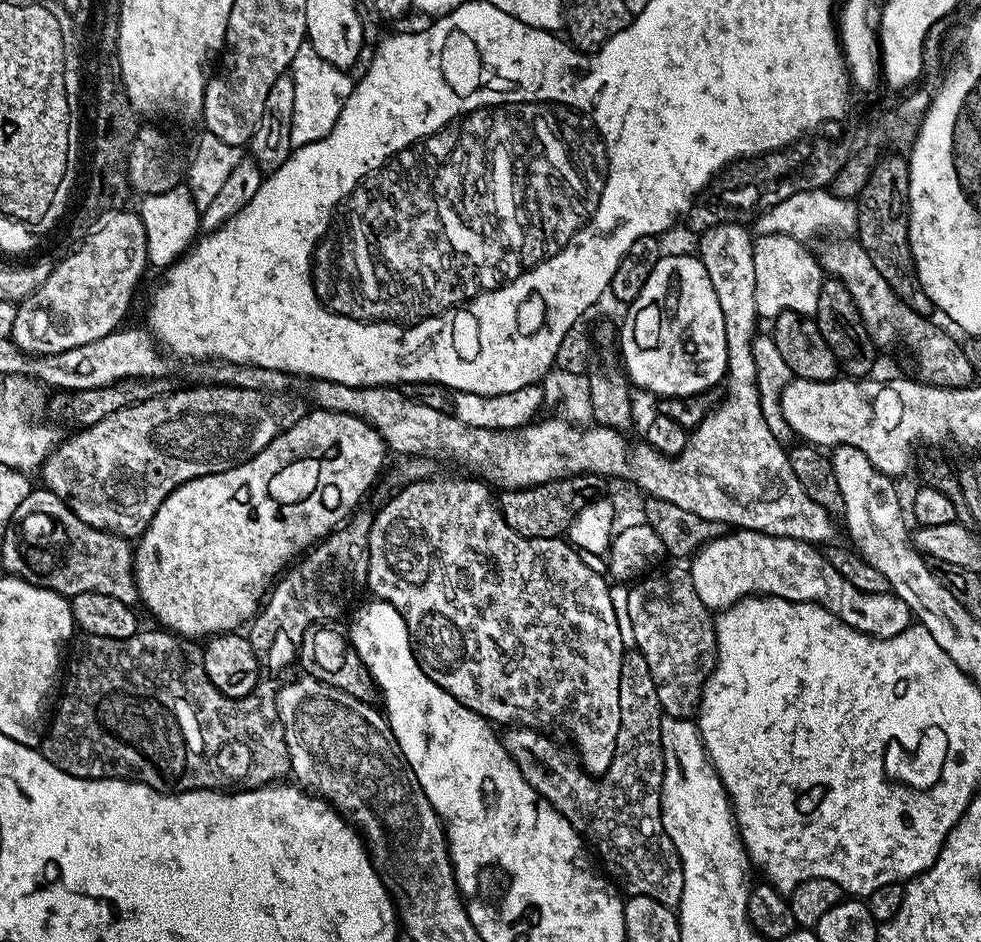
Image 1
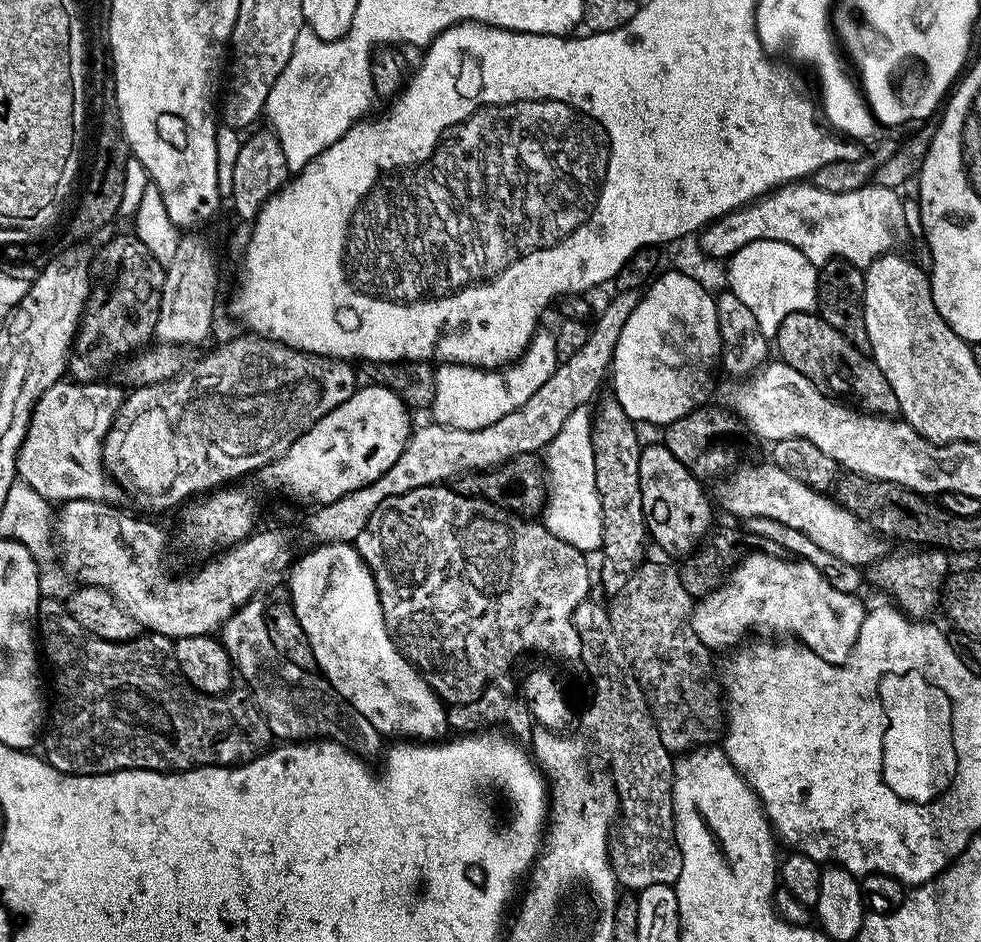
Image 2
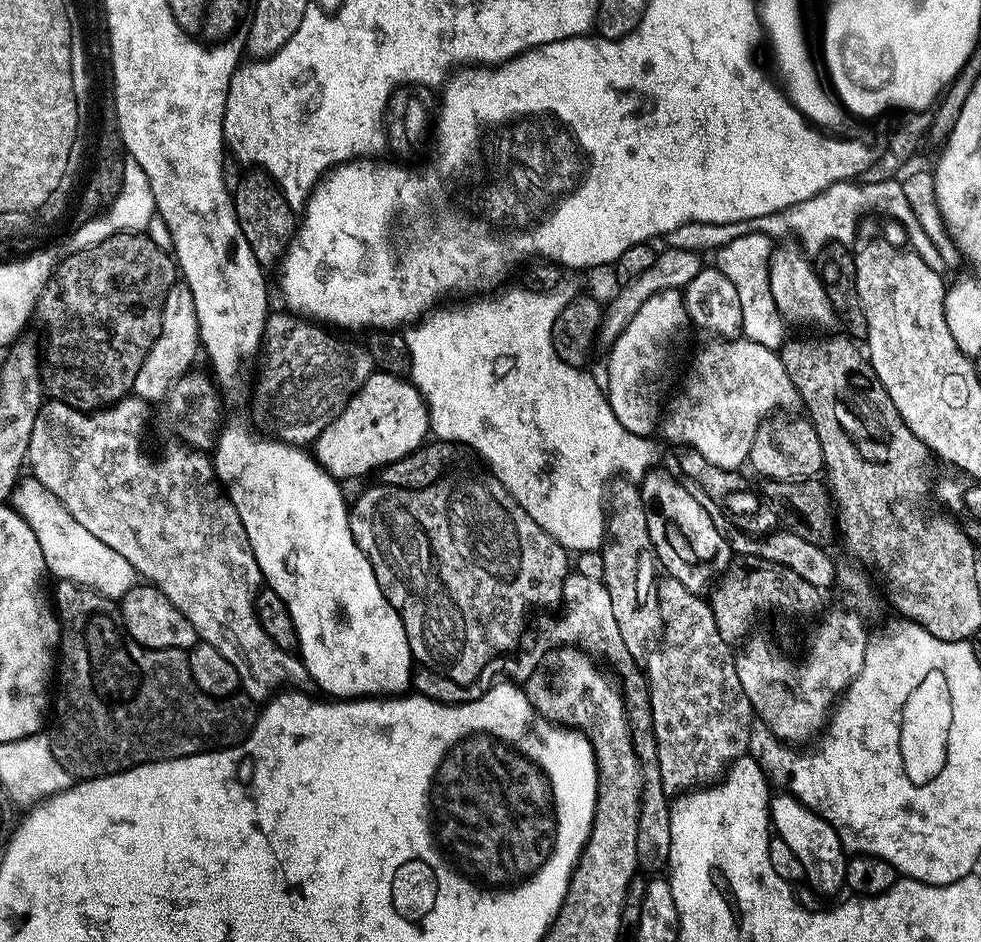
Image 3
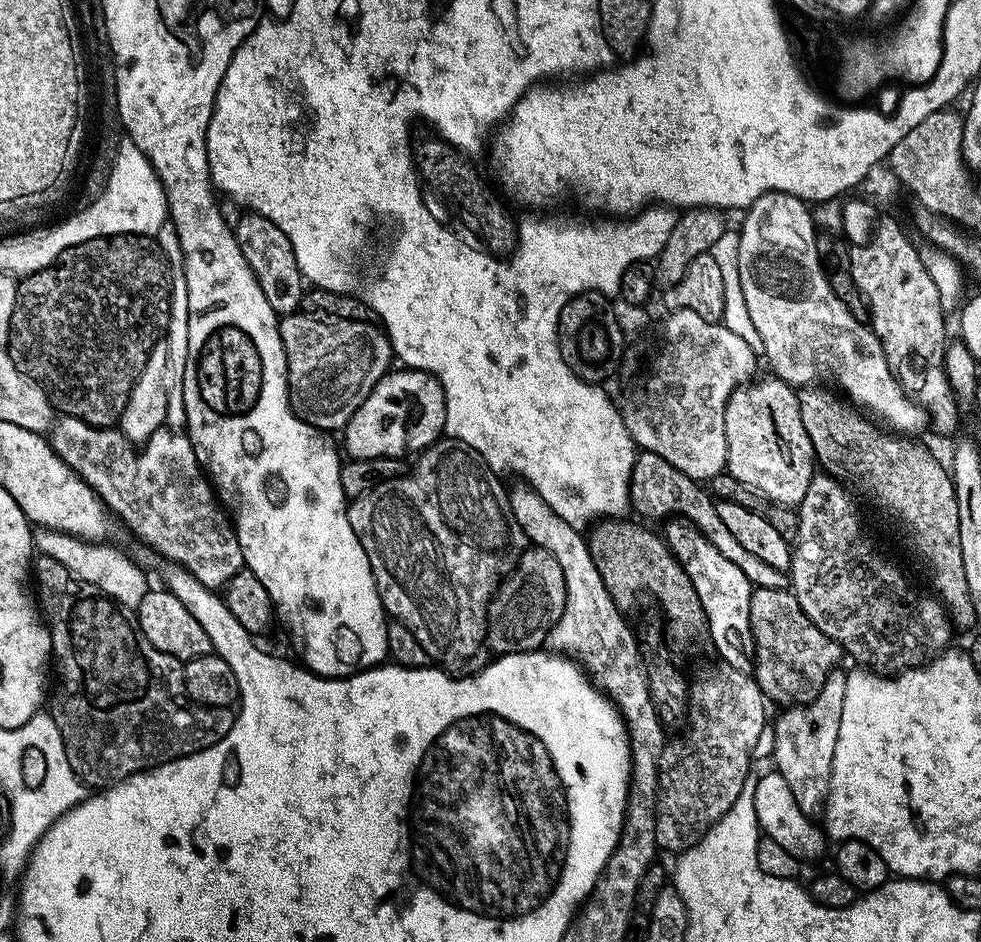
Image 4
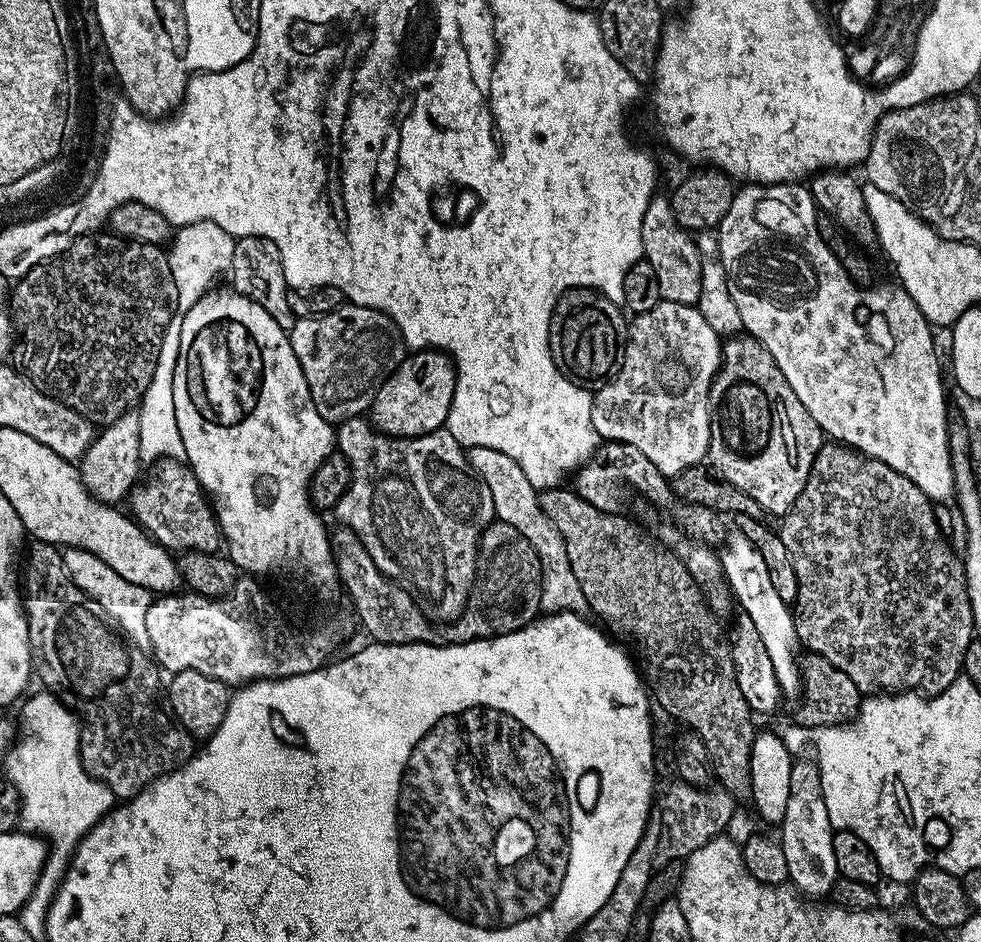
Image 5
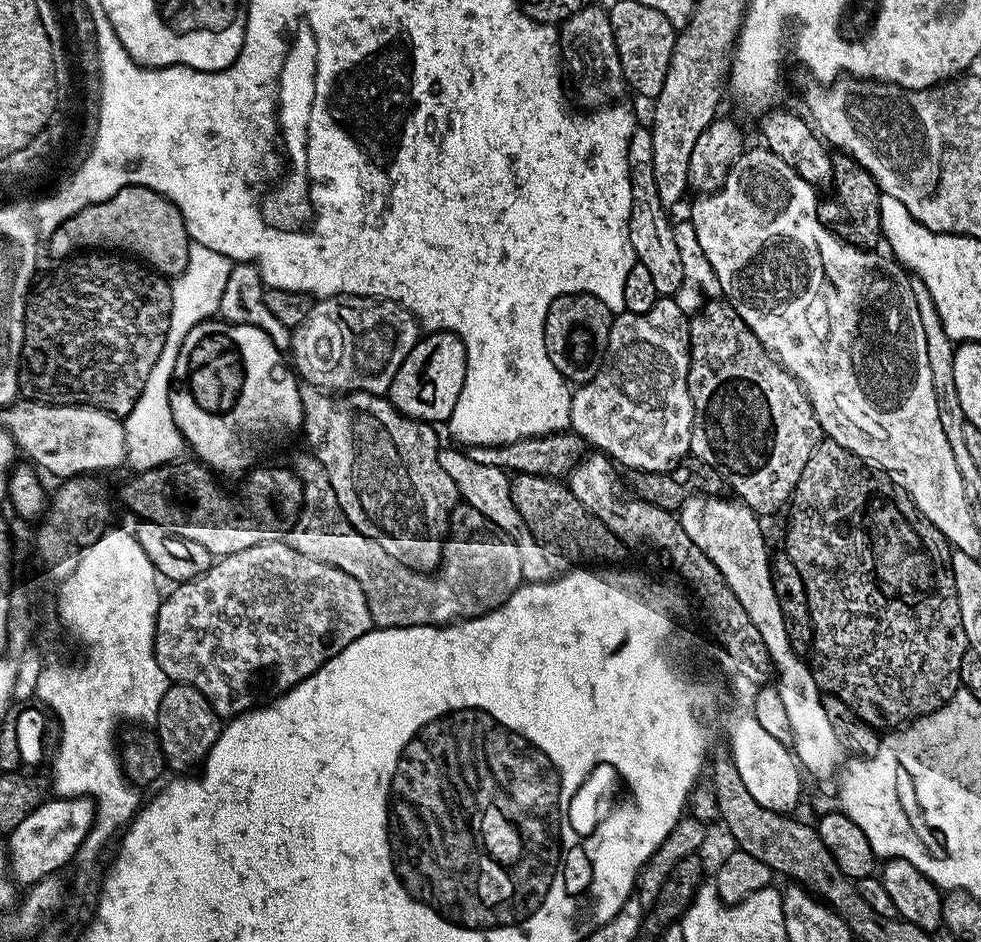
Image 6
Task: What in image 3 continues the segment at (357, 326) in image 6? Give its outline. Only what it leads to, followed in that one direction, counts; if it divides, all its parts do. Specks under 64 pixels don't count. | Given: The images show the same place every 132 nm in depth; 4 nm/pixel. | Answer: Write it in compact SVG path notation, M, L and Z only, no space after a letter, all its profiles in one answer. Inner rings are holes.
M287 310L269 311L268 320L264 323L264 338L262 341L262 357L264 365L259 365L258 376L254 384L254 396L260 404L272 404L272 424L276 427L275 435L285 444L308 446L316 437L342 414L342 410L350 402L353 394L360 389L374 371L372 353L367 347L359 348L356 344L347 344L339 340L327 327L301 318Z

